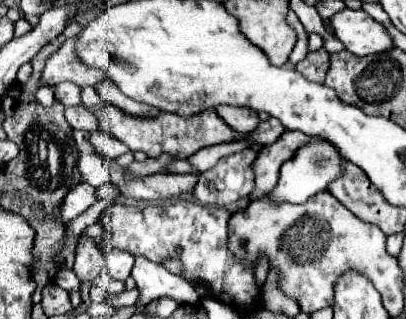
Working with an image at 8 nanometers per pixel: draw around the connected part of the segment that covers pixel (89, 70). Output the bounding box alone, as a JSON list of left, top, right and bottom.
[42,37,106,87]

